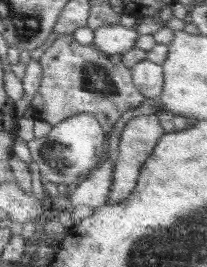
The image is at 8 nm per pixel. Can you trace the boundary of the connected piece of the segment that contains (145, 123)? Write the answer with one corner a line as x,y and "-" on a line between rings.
158,113
136,116
124,125
124,130
120,133
119,148
114,159
114,180
112,181
111,192
105,205
116,204
124,200
132,192
134,187
136,187
142,164
153,152
154,146
158,143
160,137
164,135
165,132
159,123

